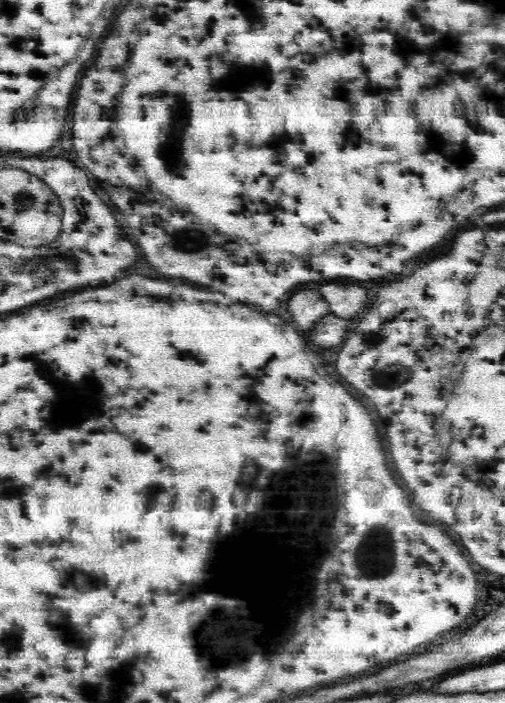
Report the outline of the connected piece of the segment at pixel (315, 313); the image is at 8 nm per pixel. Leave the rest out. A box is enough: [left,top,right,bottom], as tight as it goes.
[288,290,330,330]

